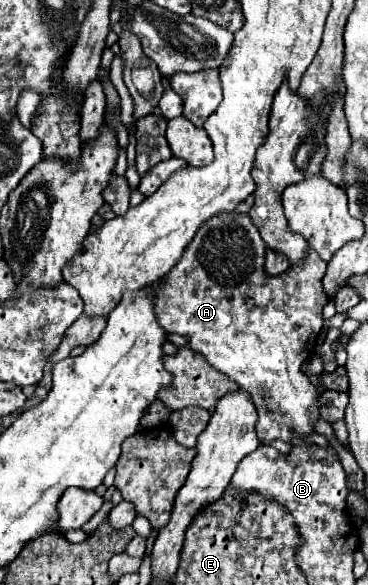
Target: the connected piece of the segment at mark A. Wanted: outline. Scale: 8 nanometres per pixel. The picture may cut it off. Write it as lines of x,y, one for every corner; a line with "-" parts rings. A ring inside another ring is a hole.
229,212
213,216
199,228
179,264
165,276
165,284
155,288
155,312
159,324
167,332
187,336
189,346
195,352
203,354
217,370
227,372
227,376
239,384
239,390
251,394
259,416
255,430
261,444
283,440
291,446
309,448
311,442
307,442
305,436
315,432
319,420
319,394
301,366
313,354
315,340
323,328
321,312
327,304
327,296
323,296
321,278
327,264
309,248
307,264
303,264
303,268
289,268
279,276
267,276
263,272
263,256
265,244
247,214

